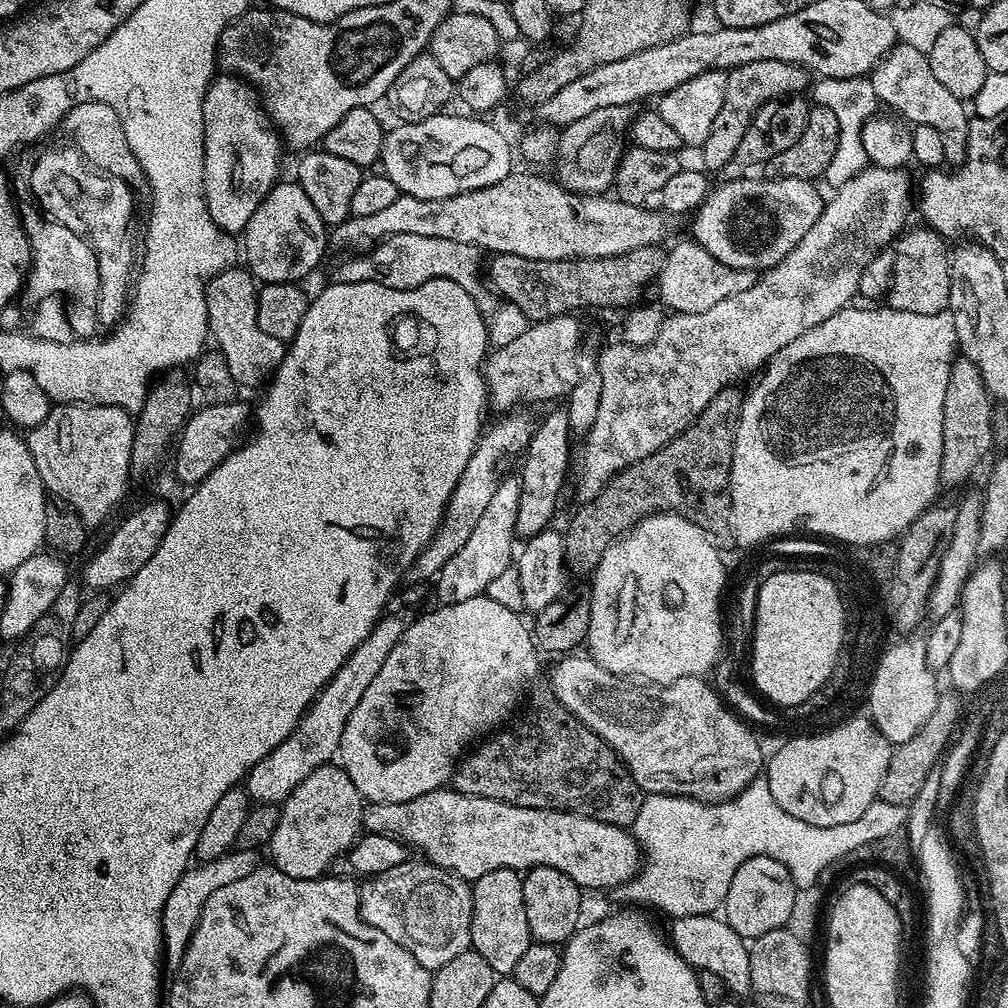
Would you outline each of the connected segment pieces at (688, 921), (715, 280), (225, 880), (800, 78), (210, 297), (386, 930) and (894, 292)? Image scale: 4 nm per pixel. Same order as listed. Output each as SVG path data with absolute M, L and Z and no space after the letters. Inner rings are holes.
M716 914L711 916L678 916L671 921L671 924L671 946L691 968L722 978L725 989L733 997L744 998L744 995L747 997L751 993L749 945L746 943L745 937L739 936L728 925L727 920Z
M677 239L669 252L664 256L664 265L654 281L654 289L660 295L659 303L673 313L702 314L702 310L710 310L710 306L718 306L722 298L730 298L734 294L742 294L754 286L758 276L755 271L741 270L726 266L726 262L718 262L710 250L691 239ZM677 243L677 244L676 244ZM676 244L676 245L675 245ZM664 304L665 305L664 305Z
M232 850L227 855L208 863L201 863L198 867L189 867L187 872L182 874L178 886L170 890L170 898L166 898L164 912L160 915L160 927L162 929L162 944L166 949L166 960L172 966L179 965L184 951L188 949L190 938L200 921L202 910L206 906L206 898L219 890L221 886L230 886L230 882L238 882L238 878L246 878L261 863L259 851Z
M763 59L759 62L744 63L727 73L725 97L721 109L710 126L709 137L700 146L701 165L710 172L720 169L736 152L736 148L761 106L780 97L799 95L809 87L810 76L807 69L796 64L782 63L777 60Z
M233 266L222 270L216 277L208 281L204 297L206 298L206 314L211 339L217 340L218 350L226 358L226 366L230 366L230 374L237 385L260 384L271 377L276 367L284 361L285 341L270 338L262 326L258 326L258 310L256 309L257 281L244 266Z
M407 862L365 879L360 884L360 917L414 954L423 968L435 970L471 949L472 886L449 869L423 863Z
M927 226L905 231L895 241L893 272L886 295L887 307L910 314L938 314L948 306L950 248L945 237Z

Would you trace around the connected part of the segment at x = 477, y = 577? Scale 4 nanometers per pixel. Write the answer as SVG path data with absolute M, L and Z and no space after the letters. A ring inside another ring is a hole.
M505 475L501 479L494 490L494 498L490 498L481 520L475 524L473 532L470 533L470 539L434 577L434 596L437 596L440 604L466 602L466 598L485 595L492 579L502 574L502 570L513 567L514 549L518 544L516 523L518 522L518 500L521 494L519 475ZM512 547L514 547L513 552Z

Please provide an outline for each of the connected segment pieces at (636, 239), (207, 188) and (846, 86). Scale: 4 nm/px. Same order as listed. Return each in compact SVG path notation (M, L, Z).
M516 170L502 178L502 182L494 182L494 186L470 190L450 198L418 198L402 194L394 198L391 206L381 211L365 216L351 215L341 224L335 225L330 232L330 244L333 249L364 254L390 236L419 234L421 238L446 238L446 242L462 242L485 253L488 251L488 254L518 254L522 258L535 260L597 260L607 256L621 256L642 246L660 246L663 240L671 241L677 235L676 227L682 224L681 217L656 206L648 207L652 206L628 204L608 194L575 194L553 179L543 180L540 176Z
M220 74L209 84L202 102L204 119L204 201L222 231L243 233L258 202L281 179L282 140L262 107L257 89L247 80Z
M821 77L813 83L811 92L813 103L829 107L830 112L838 119L838 149L835 150L833 161L827 166L822 177L823 181L835 190L867 167L868 161L863 142L861 142L861 134L867 121L877 113L880 103L869 77L858 79L826 79Z

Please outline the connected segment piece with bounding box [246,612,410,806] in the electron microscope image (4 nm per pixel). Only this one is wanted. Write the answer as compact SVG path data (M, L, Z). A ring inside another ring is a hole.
M396 612L381 616L374 630L362 641L346 658L346 662L330 678L330 682L323 688L316 699L309 706L300 725L290 733L286 742L282 742L262 762L258 762L249 770L246 777L246 789L253 801L259 804L283 805L284 800L297 788L302 781L310 778L314 770L329 763L339 753L342 742L342 730L346 730L346 722L350 722L350 714L354 714L354 706L362 702L362 694L370 687L370 682L382 670L382 662L390 658L390 650L398 646L402 634L408 629L410 616L404 612Z

